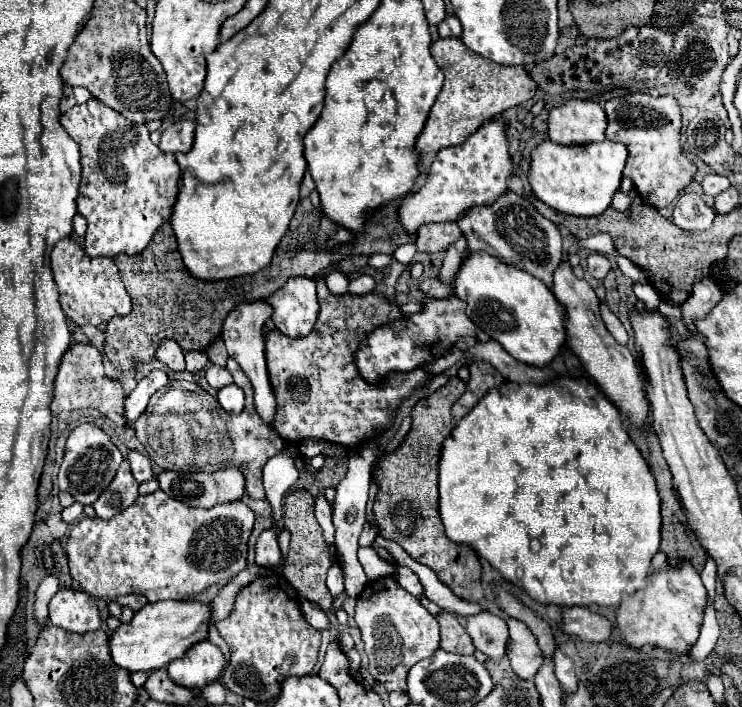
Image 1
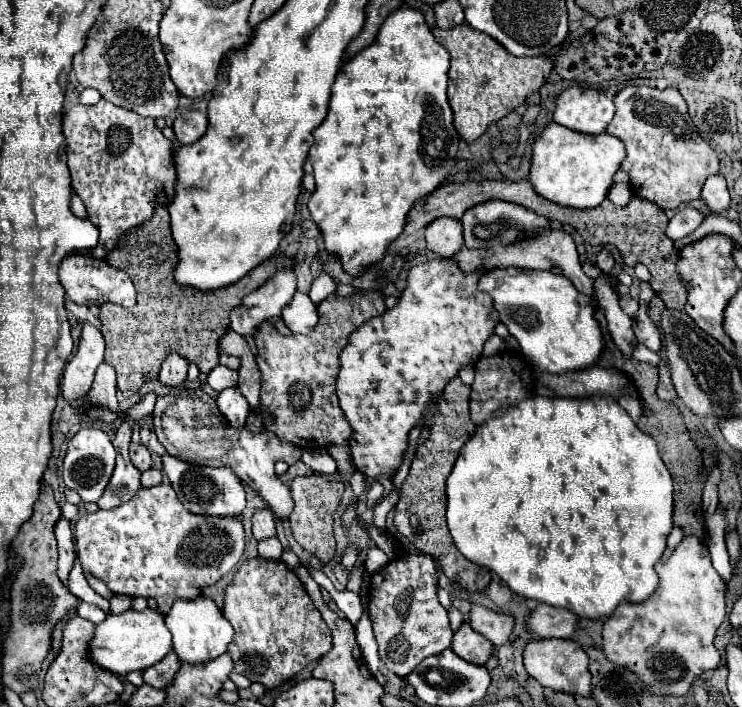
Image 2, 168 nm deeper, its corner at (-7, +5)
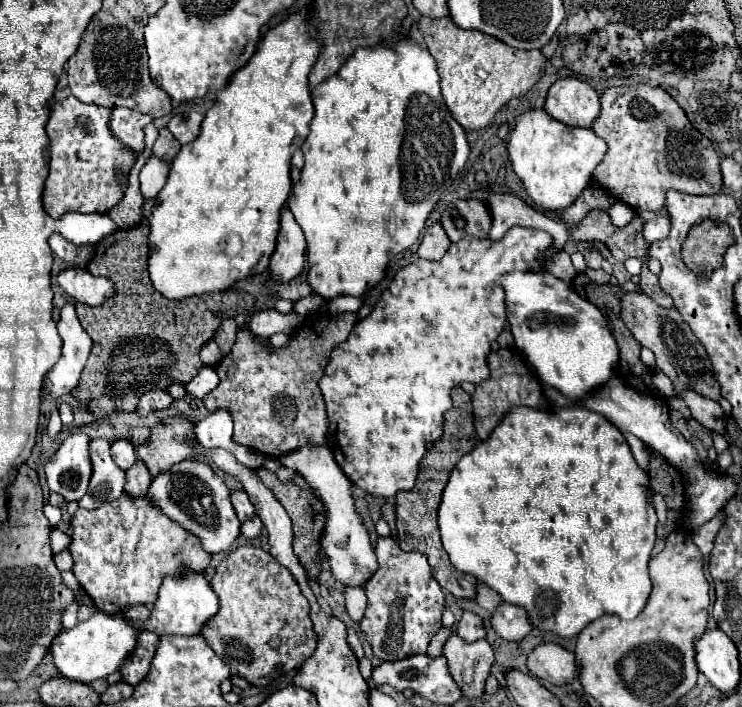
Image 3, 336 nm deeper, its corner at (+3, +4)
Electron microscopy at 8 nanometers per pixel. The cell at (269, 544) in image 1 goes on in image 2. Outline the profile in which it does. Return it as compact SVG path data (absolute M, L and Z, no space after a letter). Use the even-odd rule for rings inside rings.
M264 507L264 509L260 509L260 511L254 513L254 517L252 517L252 533L254 533L256 541L276 537L274 513L268 507Z

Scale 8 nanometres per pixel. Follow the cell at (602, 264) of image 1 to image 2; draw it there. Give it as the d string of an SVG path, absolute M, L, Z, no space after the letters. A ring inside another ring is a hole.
M604 247L604 249L596 255L596 263L598 263L598 267L600 267L604 273L612 273L612 267L614 267L614 257L612 257L612 253Z

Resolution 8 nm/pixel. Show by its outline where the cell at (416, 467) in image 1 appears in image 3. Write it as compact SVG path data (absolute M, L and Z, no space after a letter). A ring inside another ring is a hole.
M454 388L452 390L452 400L454 400L454 408L446 414L446 430L444 436L434 444L434 448L430 448L424 456L422 468L420 468L420 476L418 482L412 490L408 492L398 492L396 496L396 526L398 526L398 544L404 552L422 552L426 554L430 568L434 572L434 578L438 580L438 584L442 586L442 590L450 592L456 598L474 598L476 596L476 584L478 580L470 574L460 574L448 560L448 554L442 548L440 542L440 534L438 534L438 522L436 522L436 512L438 512L438 504L442 498L442 490L448 482L448 476L452 472L452 468L456 466L456 462L474 450L474 446L478 444L476 432L474 432L474 422L472 422L472 400L470 394L466 394L462 388Z

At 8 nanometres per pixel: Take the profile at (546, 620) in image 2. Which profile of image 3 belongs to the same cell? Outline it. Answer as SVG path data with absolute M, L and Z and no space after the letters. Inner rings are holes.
M502 602L494 610L490 624L498 636L502 636L504 640L514 640L514 642L522 640L532 630L526 612L522 608L516 608L514 604L508 604L508 602Z

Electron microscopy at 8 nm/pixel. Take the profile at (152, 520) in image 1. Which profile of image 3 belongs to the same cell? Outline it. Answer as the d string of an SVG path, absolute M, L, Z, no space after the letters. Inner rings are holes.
M124 494L96 510L78 508L70 524L72 572L94 606L106 614L120 614L136 604L152 604L164 576L174 576L182 564L204 572L212 560L202 550L200 540L152 506L148 496L132 498Z

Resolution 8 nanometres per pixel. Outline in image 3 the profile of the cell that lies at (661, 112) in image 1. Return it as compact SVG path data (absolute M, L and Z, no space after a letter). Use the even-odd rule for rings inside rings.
M630 84L630 86L614 86L602 94L602 110L592 126L592 130L608 144L608 152L604 160L592 174L592 182L598 184L606 194L610 194L618 202L626 202L636 212L658 212L664 206L666 192L670 188L686 194L718 194L722 192L722 172L720 172L720 156L714 150L714 144L708 142L698 130L692 128L686 112L678 106L678 102L660 86L650 84Z

